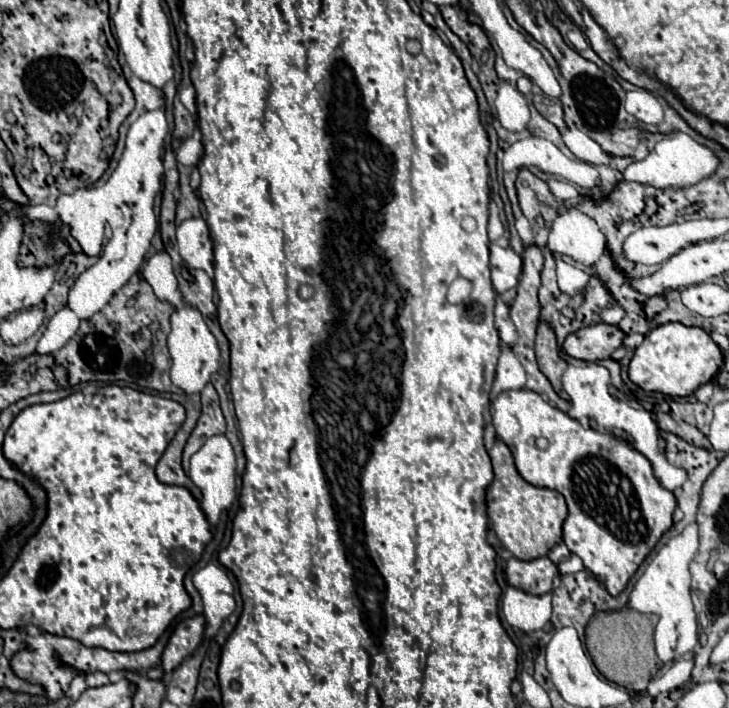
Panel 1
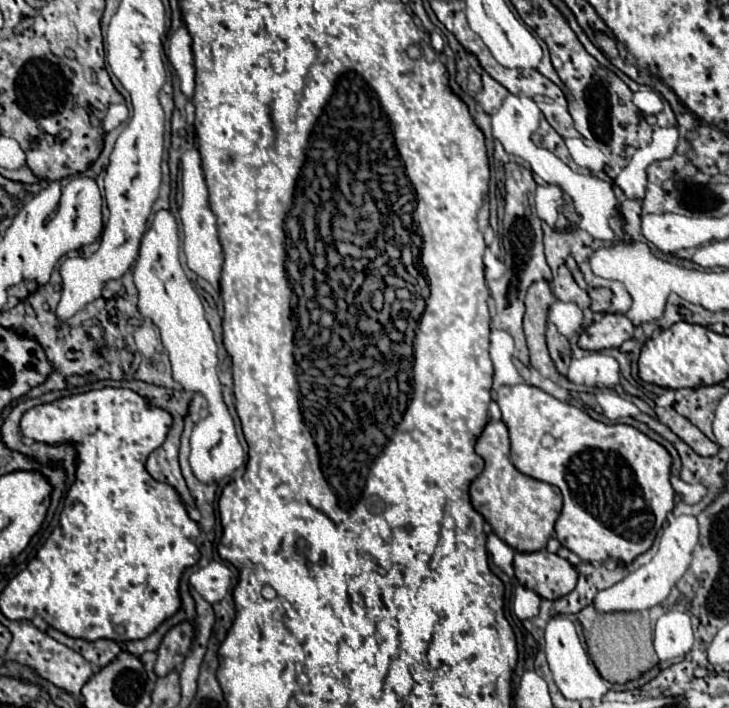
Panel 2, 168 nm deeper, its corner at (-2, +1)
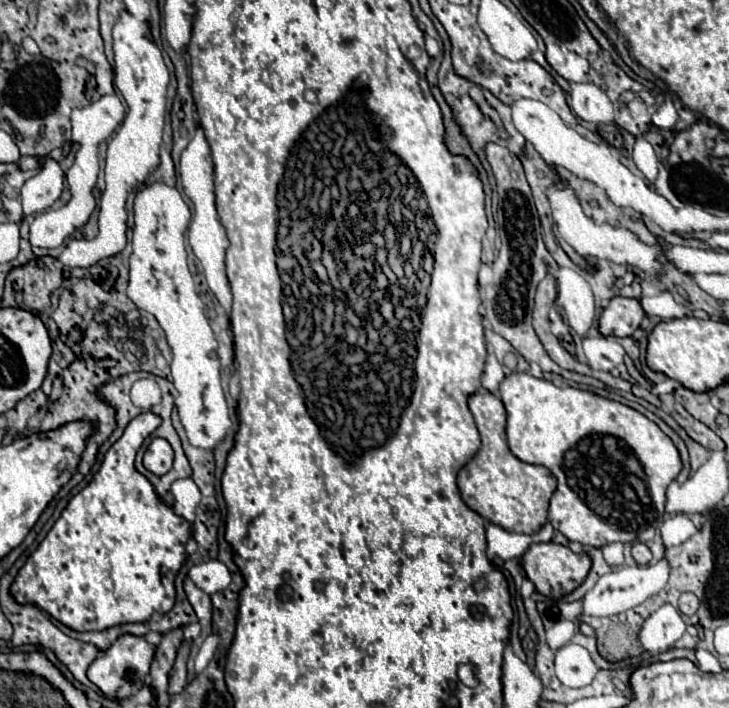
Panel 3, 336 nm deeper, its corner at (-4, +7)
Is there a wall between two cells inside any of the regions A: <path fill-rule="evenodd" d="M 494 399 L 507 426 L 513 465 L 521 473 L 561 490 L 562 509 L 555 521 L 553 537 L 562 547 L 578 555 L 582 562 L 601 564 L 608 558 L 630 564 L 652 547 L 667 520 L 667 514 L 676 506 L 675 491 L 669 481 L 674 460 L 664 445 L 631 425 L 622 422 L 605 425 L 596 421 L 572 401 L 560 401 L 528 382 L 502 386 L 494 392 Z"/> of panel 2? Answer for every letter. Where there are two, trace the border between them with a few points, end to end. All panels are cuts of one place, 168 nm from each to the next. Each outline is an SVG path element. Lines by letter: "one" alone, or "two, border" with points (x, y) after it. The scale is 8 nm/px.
A: one

